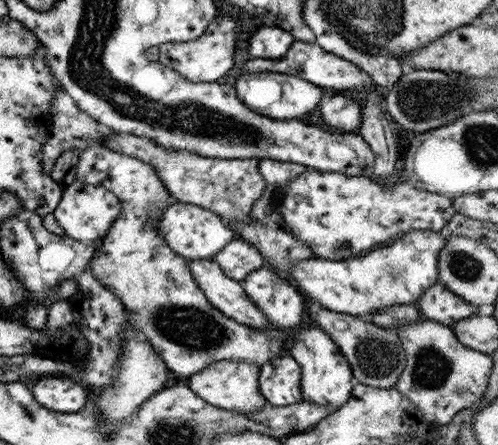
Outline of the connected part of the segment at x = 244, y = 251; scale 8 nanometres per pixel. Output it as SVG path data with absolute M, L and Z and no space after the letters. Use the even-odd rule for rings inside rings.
M230 240L220 251L212 257L219 265L220 269L224 272L229 279L240 283L244 277L248 276L249 271L258 269L264 263L260 252L251 244L246 243L244 240Z

